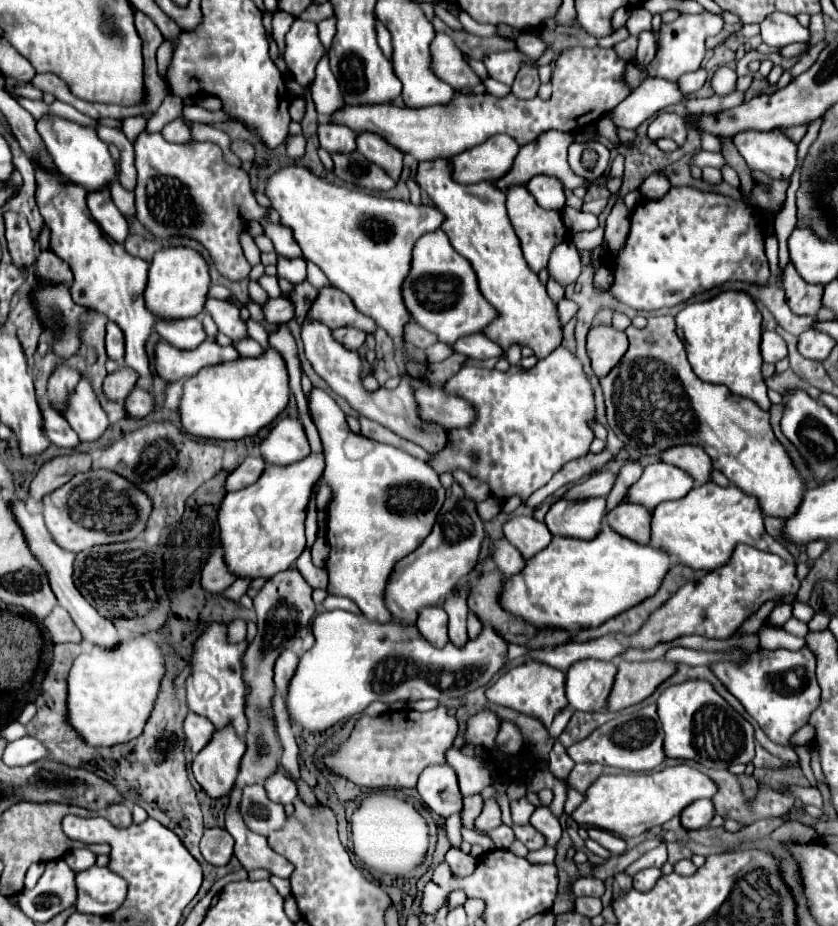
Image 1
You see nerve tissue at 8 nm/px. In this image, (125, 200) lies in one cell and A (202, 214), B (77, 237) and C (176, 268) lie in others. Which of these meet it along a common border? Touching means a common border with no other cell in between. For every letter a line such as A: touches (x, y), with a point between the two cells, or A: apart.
A: touches (135, 202)
B: apart
C: apart

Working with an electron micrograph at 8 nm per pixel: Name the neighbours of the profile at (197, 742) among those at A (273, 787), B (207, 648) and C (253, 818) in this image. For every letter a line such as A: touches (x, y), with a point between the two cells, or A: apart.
A: apart
B: touches (203, 717)
C: apart

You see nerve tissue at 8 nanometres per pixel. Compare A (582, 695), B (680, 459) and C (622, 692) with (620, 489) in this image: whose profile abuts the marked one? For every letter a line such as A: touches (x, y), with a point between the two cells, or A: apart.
A: apart
B: apart
C: apart

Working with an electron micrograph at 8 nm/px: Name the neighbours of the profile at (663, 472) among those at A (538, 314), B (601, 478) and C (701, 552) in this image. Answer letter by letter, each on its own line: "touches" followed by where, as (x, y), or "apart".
A: apart
B: apart
C: touches (674, 499)

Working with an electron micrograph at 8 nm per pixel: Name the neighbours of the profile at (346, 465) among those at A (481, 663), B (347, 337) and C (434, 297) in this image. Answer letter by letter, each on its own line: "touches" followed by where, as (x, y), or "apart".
A: touches (375, 621)
B: apart
C: apart

